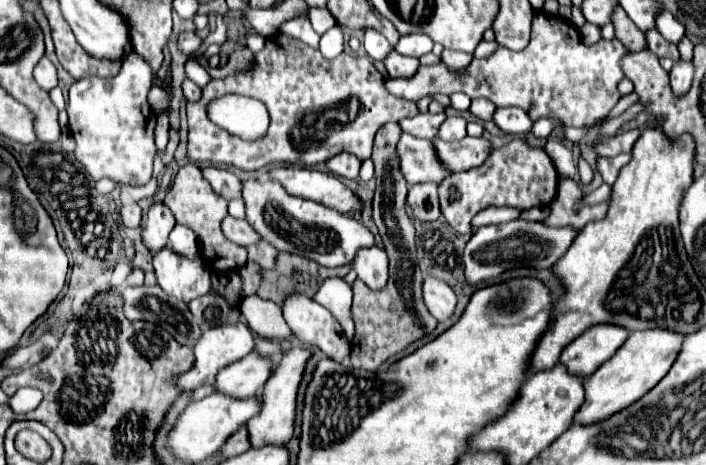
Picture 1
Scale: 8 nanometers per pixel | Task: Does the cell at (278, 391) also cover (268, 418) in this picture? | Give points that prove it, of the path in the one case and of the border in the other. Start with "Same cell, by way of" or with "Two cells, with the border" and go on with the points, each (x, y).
Same cell, by way of (280, 405)

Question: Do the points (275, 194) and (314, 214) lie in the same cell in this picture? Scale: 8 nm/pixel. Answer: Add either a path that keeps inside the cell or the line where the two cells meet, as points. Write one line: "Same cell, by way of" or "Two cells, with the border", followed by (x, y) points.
Same cell, by way of (309, 218)

